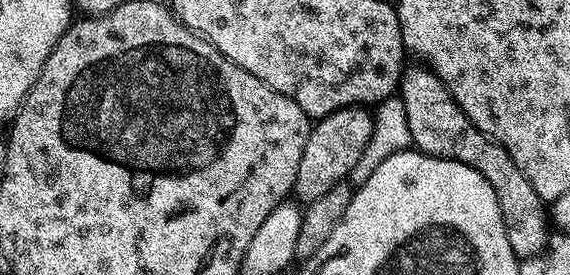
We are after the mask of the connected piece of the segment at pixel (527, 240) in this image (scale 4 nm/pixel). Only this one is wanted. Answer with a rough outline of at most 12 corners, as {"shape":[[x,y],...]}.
{"shape":[[429,67],[403,71],[413,147],[496,190],[508,242],[541,257],[547,205]]}

